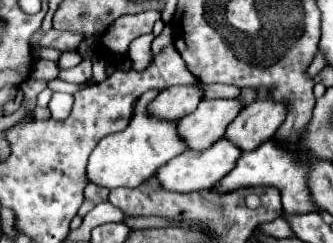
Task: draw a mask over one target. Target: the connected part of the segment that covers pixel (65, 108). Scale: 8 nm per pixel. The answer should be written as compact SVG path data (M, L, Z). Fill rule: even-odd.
M54 92L52 94L52 100L48 104L50 108L50 114L54 120L64 120L70 116L72 112L72 104L74 104L74 98L70 94L62 94L62 92Z

